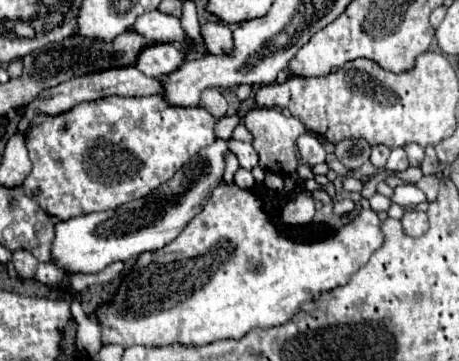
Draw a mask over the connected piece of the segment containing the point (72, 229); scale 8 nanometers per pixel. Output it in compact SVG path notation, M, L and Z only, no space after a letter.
M218 139L210 147L204 147L194 159L190 159L190 163L186 163L186 167L180 167L172 179L168 179L166 183L156 187L150 195L124 203L110 211L88 213L88 215L78 215L78 217L72 217L66 221L58 221L54 225L54 241L52 241L52 251L50 251L54 265L68 273L98 273L114 261L128 261L130 257L136 259L144 251L162 249L166 243L170 243L172 239L176 239L180 235L180 231L186 227L186 223L190 219L194 219L194 215L198 215L198 211L202 211L202 207L206 205L206 201L212 195L212 189L222 181L224 151L228 151L228 141Z

